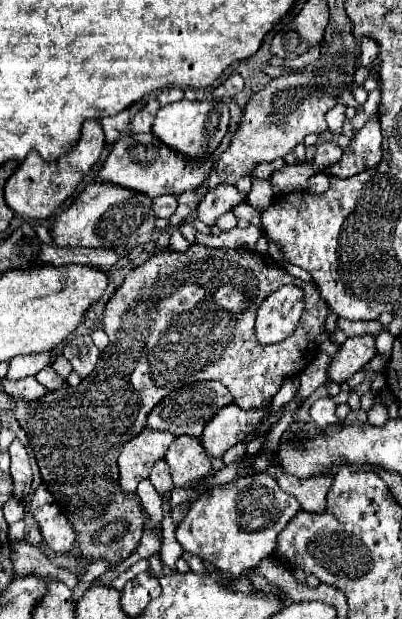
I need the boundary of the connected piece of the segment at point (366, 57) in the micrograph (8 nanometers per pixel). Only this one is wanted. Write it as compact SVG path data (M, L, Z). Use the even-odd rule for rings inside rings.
M362 38L360 42L360 64L372 70L372 60L378 58L378 42L374 38Z

